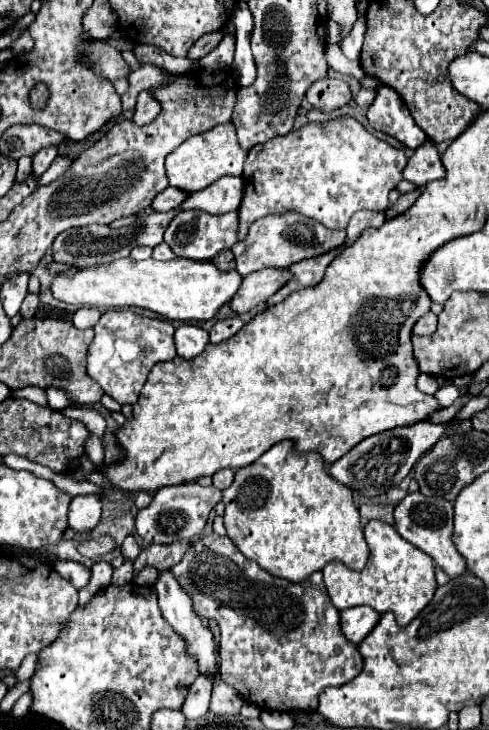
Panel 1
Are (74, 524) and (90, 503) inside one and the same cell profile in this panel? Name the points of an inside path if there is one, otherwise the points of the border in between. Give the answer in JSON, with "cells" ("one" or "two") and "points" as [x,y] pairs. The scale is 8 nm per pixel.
{"cells":"one","points":[[82,514]]}

